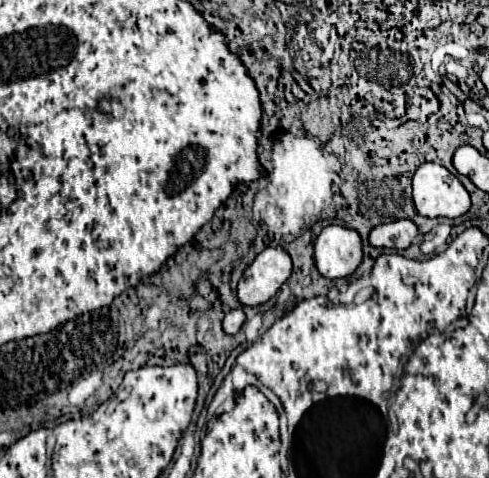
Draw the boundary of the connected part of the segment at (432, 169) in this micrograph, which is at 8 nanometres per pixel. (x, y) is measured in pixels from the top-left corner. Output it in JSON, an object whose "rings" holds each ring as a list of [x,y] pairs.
{"rings":[[[425,163],[413,175],[413,201],[423,217],[461,217],[469,211],[471,199],[463,183],[443,165]]]}

